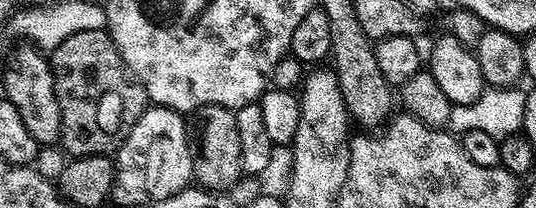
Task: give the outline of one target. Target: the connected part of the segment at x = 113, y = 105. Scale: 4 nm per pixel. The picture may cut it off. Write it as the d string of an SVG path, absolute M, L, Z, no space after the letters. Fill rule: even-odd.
M106 28L80 30L49 53L56 101L60 108L60 144L71 157L110 156L117 153L132 126L148 107L141 84L130 75Z

